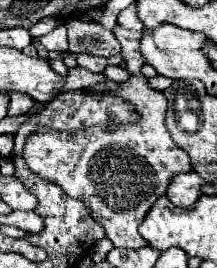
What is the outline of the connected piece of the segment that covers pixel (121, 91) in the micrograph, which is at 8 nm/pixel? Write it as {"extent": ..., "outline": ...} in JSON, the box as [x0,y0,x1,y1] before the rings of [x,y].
{"extent":[22,26,192,248],"outline":[[[116,26],[114,36],[122,44],[122,56],[124,56],[124,62],[126,62],[126,70],[130,72],[130,78],[124,80],[124,82],[106,80],[102,84],[90,86],[90,90],[98,92],[98,96],[100,94],[120,96],[122,100],[126,100],[128,104],[132,104],[136,108],[136,112],[140,116],[138,122],[120,124],[120,126],[108,126],[108,128],[92,126],[92,128],[84,128],[84,130],[54,130],[54,128],[40,126],[36,132],[32,132],[26,138],[22,158],[28,164],[32,174],[36,174],[42,180],[58,184],[68,196],[80,200],[88,208],[92,218],[106,228],[106,238],[114,246],[142,248],[148,242],[138,234],[138,224],[144,220],[144,216],[152,208],[152,204],[162,194],[166,194],[172,178],[192,170],[192,162],[190,162],[190,156],[182,148],[176,146],[176,142],[170,138],[170,132],[166,130],[166,96],[162,92],[150,88],[148,80],[142,74],[144,60],[142,60],[140,52],[138,52],[140,32],[132,32],[132,30],[124,30],[124,28]]]}

